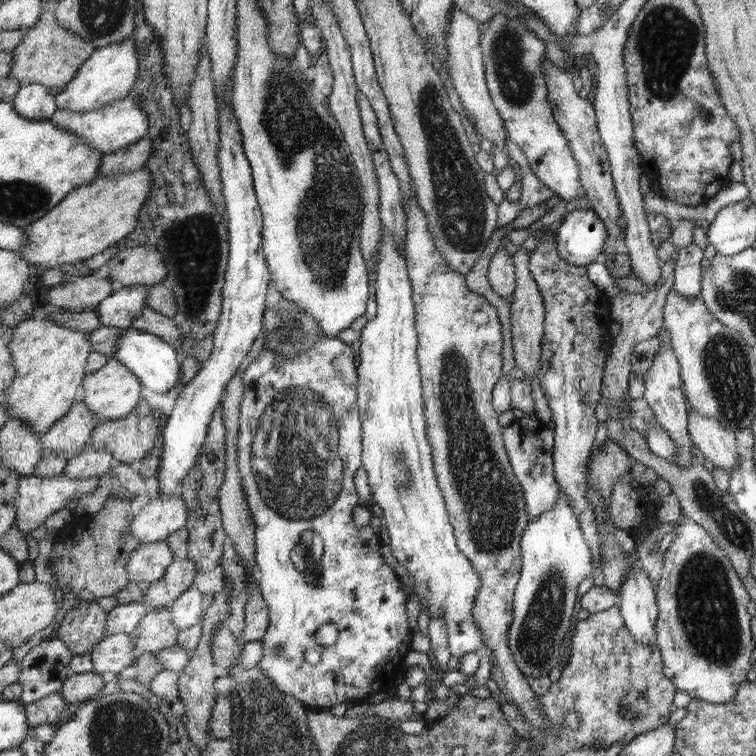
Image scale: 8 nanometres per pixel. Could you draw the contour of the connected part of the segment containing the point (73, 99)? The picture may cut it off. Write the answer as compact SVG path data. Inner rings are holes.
M134 37L97 48L85 60L72 81L60 91L58 108L72 112L88 112L125 99L138 74L138 57Z

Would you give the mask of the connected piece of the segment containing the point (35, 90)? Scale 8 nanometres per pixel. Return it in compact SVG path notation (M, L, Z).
M29 84L20 87L11 103L20 117L30 121L44 121L49 120L58 110L54 97L46 85Z

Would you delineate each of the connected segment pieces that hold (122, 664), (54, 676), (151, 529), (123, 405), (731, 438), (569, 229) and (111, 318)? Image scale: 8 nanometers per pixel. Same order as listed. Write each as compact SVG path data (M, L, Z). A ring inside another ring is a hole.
M126 634L106 636L89 654L94 663L94 673L101 676L105 672L112 672L119 676L122 670L136 662L133 651L132 636Z
M59 639L42 642L22 652L22 670L17 683L22 685L21 699L25 704L59 693L64 682L73 675L68 669L73 654Z
M159 495L133 518L132 535L141 543L164 541L185 526L188 513L184 500L174 495Z
M110 358L102 368L88 372L82 379L84 400L82 403L88 407L100 420L118 420L128 416L136 404L140 404L140 380L115 358Z
M696 410L690 412L689 431L694 444L715 467L724 468L728 472L737 467L742 457L736 447L736 431L721 426L715 418Z
M592 208L578 209L561 222L555 239L562 258L569 264L586 267L604 256L608 229Z
M147 285L117 286L116 290L98 304L95 313L102 327L128 328L134 318L147 307Z

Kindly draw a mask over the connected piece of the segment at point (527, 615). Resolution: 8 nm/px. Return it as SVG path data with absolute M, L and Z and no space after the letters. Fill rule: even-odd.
M560 491L555 507L533 518L521 535L521 578L513 595L513 623L508 631L508 645L514 663L522 673L533 678L548 677L560 664L560 646L566 638L568 626L576 612L578 586L592 570L592 551L589 541L582 530L582 520L578 520L576 510L570 506L570 499Z

